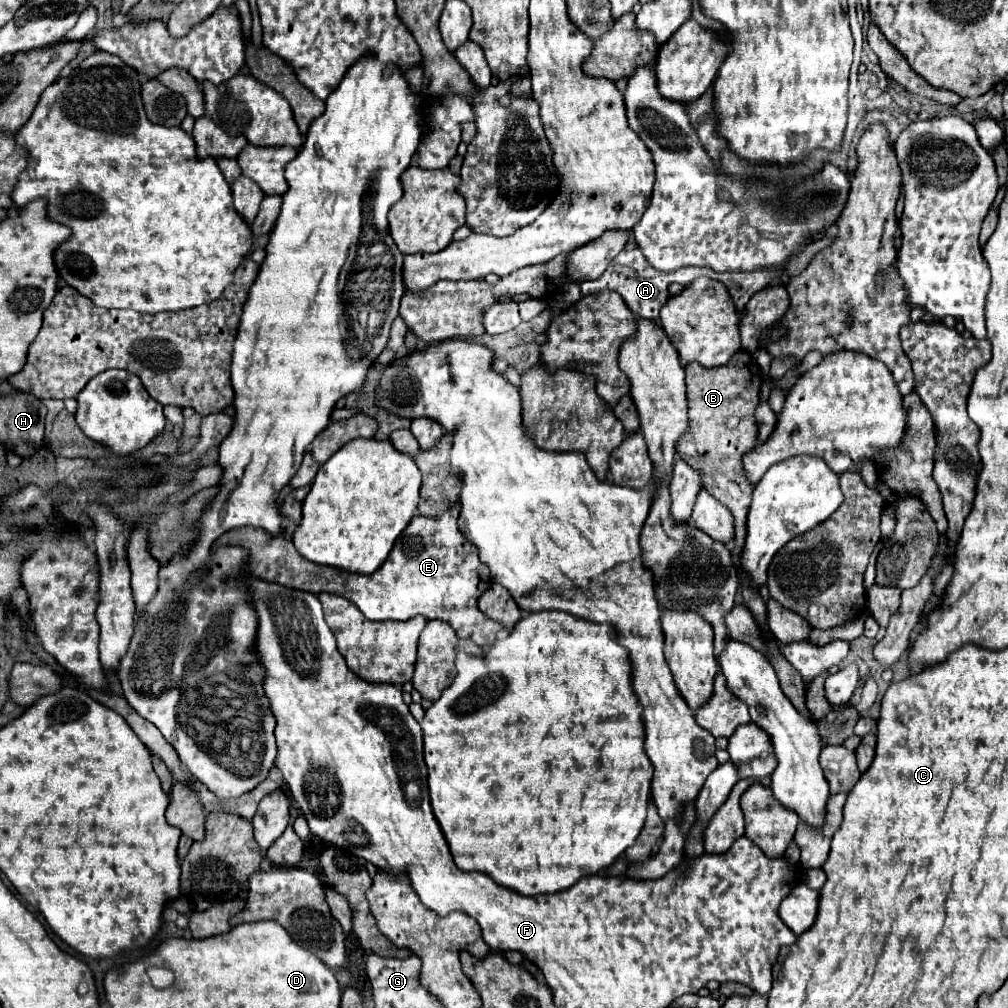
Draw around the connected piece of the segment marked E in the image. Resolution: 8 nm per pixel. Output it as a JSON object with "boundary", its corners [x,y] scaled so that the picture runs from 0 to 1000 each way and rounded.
{"boundary":[[[450,501],[448,505],[442,507],[442,511],[438,511],[433,517],[417,517],[415,513],[409,513],[409,517],[405,519],[405,523],[399,527],[399,531],[393,535],[385,555],[381,557],[381,561],[369,568],[369,570],[355,570],[355,568],[345,568],[339,564],[331,564],[331,563],[317,563],[312,561],[315,566],[313,568],[290,568],[286,563],[282,563],[282,553],[298,553],[292,545],[292,541],[288,537],[284,537],[280,531],[276,531],[272,537],[274,539],[266,539],[264,543],[260,543],[260,551],[250,551],[250,570],[258,572],[262,576],[272,576],[272,578],[280,578],[284,582],[292,582],[292,584],[302,584],[308,586],[312,590],[325,586],[325,588],[333,588],[343,592],[345,596],[349,596],[363,614],[367,616],[403,616],[409,614],[413,610],[421,610],[423,614],[438,614],[442,616],[454,632],[458,634],[468,634],[474,640],[480,640],[484,636],[492,634],[492,628],[498,624],[498,620],[494,616],[488,616],[486,612],[482,612],[476,604],[472,595],[477,590],[477,582],[474,580],[480,578],[478,575],[486,575],[486,565],[474,555],[474,545],[462,537],[462,533],[454,527],[452,515],[456,509],[456,501]]]}

